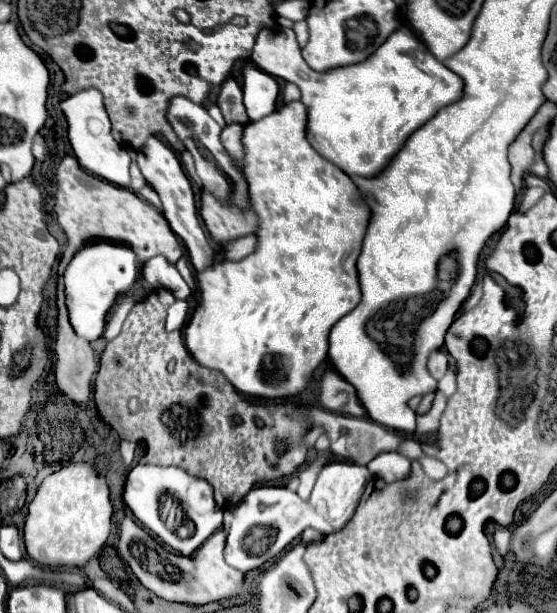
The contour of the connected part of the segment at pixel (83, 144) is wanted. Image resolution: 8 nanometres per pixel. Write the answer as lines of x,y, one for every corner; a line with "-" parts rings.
87,88
81,90
73,96
69,96
67,100
61,102
61,110
67,118
67,136
71,142
71,148
77,156
77,162
91,174
101,176
103,180
123,186
123,182
129,182
129,164
131,164
131,156
129,152
119,146
113,136
111,136
111,122
107,118
105,106
103,106
103,96
97,88

